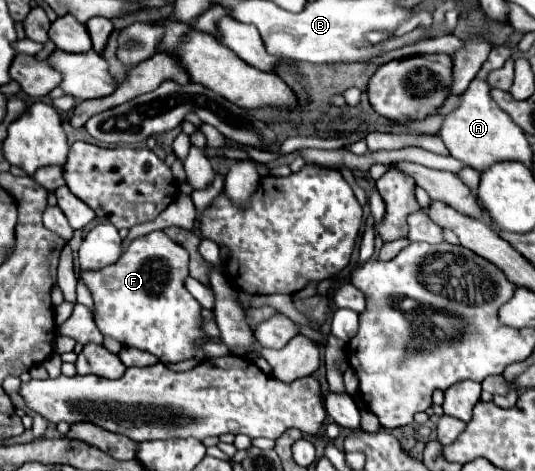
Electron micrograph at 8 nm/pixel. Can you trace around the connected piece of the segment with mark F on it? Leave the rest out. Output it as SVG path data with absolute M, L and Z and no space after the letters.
M153 231L133 239L121 259L97 271L81 271L79 277L95 301L95 323L125 347L137 347L159 357L159 361L177 363L193 357L193 347L203 341L207 357L227 355L223 341L209 341L201 327L201 305L189 295L183 281L189 275L189 253L169 239L163 231Z

